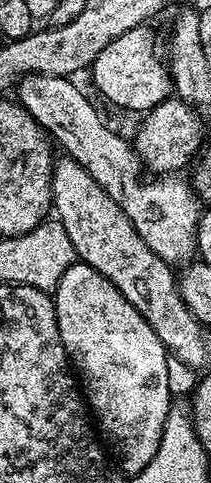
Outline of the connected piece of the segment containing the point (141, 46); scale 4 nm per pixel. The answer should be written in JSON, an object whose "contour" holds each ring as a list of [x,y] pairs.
{"contour":[[[142,26],[135,30],[127,30],[127,34],[119,34],[111,46],[107,46],[95,58],[91,65],[93,72],[93,84],[114,104],[117,108],[130,108],[133,112],[144,114],[150,112],[155,106],[159,106],[163,101],[170,99],[174,95],[173,79],[170,76],[168,63],[157,53],[157,48],[153,45],[153,32],[149,26]]]}

